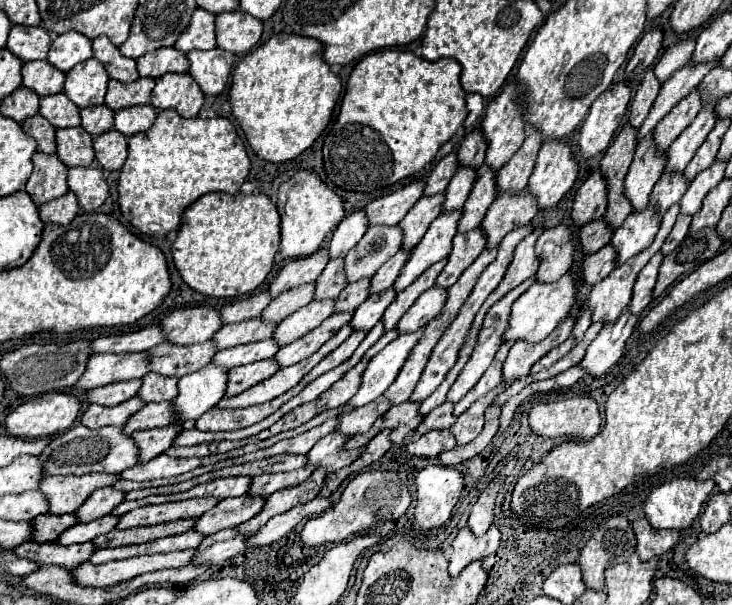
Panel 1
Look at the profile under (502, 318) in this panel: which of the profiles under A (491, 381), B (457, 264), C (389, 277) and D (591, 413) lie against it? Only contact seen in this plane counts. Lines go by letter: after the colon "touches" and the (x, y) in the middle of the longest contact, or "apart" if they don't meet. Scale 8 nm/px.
A: touches (481, 375)
B: apart
C: apart
D: apart

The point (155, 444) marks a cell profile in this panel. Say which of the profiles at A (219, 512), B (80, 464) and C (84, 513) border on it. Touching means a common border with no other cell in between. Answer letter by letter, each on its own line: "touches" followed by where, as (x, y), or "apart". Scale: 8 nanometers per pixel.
A: apart
B: touches (138, 448)
C: apart

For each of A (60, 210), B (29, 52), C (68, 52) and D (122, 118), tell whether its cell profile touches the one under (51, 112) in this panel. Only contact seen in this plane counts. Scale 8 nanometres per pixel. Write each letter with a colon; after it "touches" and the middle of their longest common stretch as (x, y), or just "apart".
A: apart
B: apart
C: apart
D: apart

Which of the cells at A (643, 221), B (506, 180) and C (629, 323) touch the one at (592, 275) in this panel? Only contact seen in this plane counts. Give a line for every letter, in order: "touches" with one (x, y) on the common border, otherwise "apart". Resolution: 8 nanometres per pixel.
A: touches (615, 252)
B: apart
C: apart

